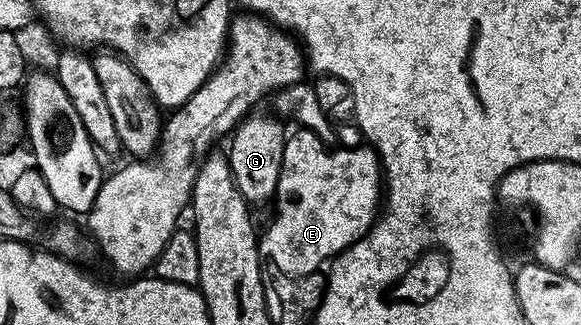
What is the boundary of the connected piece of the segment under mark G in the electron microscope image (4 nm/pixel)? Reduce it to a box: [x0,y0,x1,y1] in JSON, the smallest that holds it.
[226,112,289,204]

